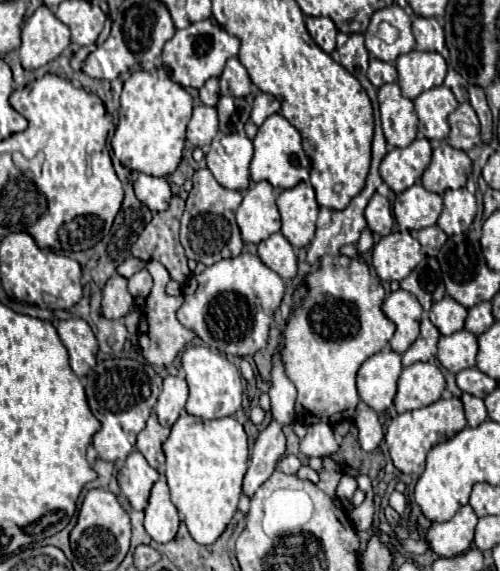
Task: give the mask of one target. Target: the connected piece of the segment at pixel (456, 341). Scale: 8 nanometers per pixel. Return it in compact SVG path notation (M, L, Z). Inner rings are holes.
M460 330L450 336L440 336L436 356L440 364L452 374L476 366L476 354L478 354L478 338L472 332Z

